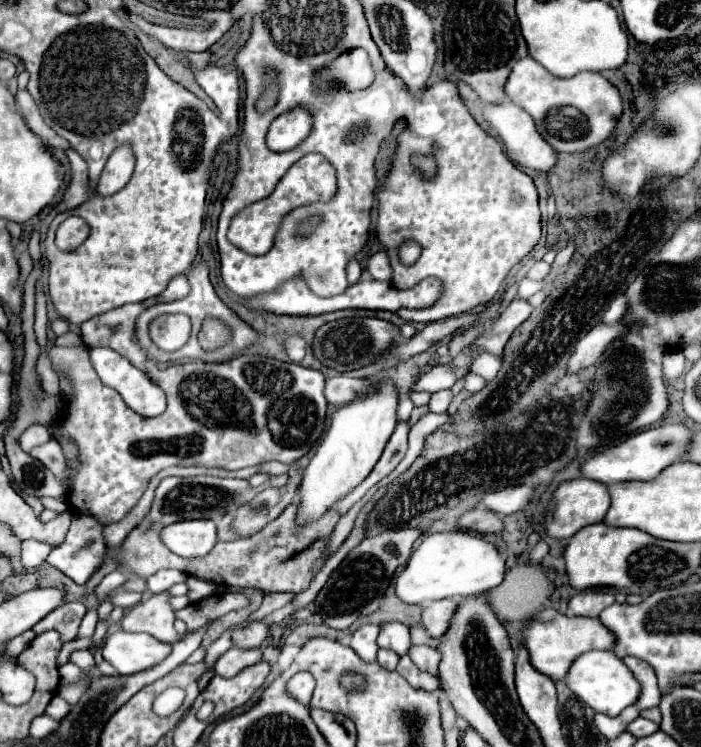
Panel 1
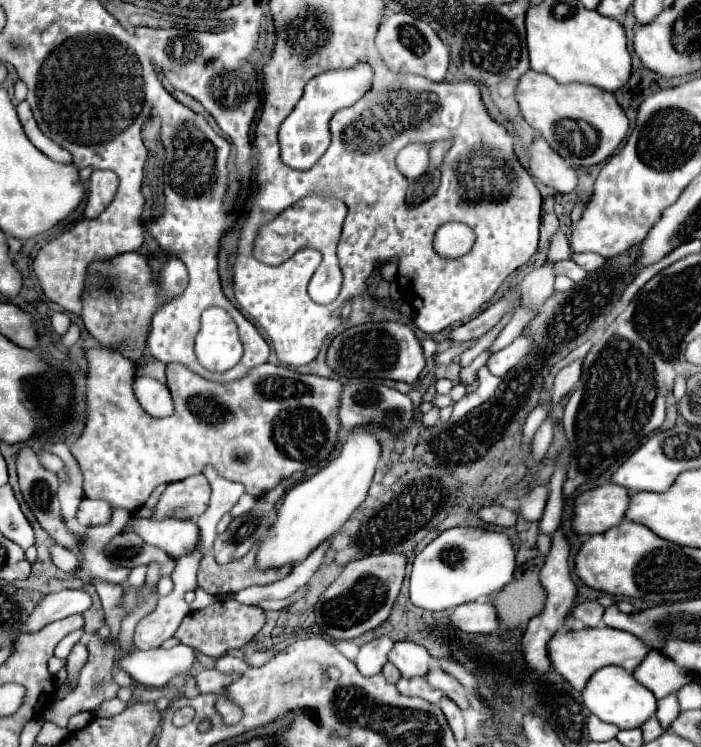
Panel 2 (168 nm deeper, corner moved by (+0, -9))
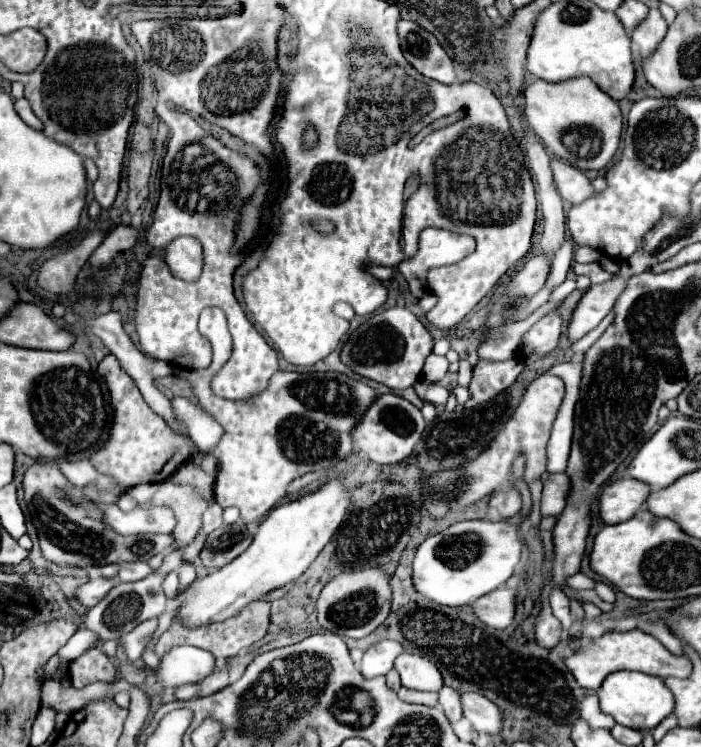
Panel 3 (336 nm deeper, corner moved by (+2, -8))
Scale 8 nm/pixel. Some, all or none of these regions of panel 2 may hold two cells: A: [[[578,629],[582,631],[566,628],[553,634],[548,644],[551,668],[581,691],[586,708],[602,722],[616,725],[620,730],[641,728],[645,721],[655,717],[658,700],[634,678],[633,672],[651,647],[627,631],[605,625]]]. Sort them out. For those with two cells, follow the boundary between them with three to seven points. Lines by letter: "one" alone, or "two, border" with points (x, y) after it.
A: two, border (632, 674), (621, 666), (613, 664), (602, 666), (589, 677), (582, 691)

